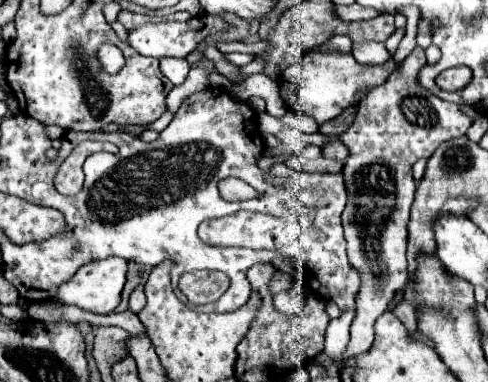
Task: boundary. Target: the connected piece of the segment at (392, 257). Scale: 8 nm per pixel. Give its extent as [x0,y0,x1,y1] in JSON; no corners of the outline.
[342,47,472,357]

